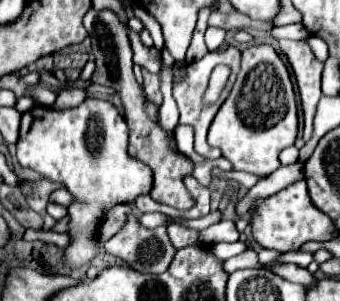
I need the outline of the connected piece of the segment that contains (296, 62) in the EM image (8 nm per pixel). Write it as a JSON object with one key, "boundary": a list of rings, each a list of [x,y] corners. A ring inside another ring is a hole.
{"boundary":[[[281,39],[279,41],[281,51],[287,55],[287,61],[293,69],[299,95],[301,95],[301,105],[303,105],[303,139],[307,141],[313,131],[313,115],[317,109],[317,103],[321,99],[321,73],[323,73],[323,63],[313,55],[311,47],[305,41],[289,41]]]}

